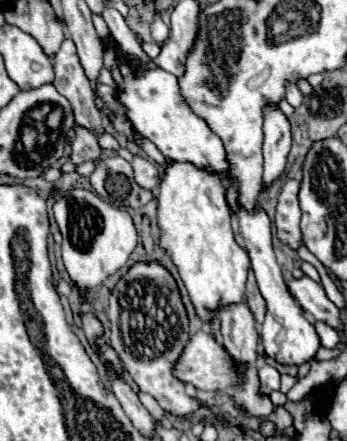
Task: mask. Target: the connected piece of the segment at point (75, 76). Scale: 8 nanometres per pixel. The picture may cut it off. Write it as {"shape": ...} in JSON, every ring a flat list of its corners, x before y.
{"shape":[[72,40,62,42,62,48,54,60,54,72,56,72,54,86,72,104,76,124,92,130,94,134,100,134,102,116,94,106,94,92,78,62,76,46]]}

